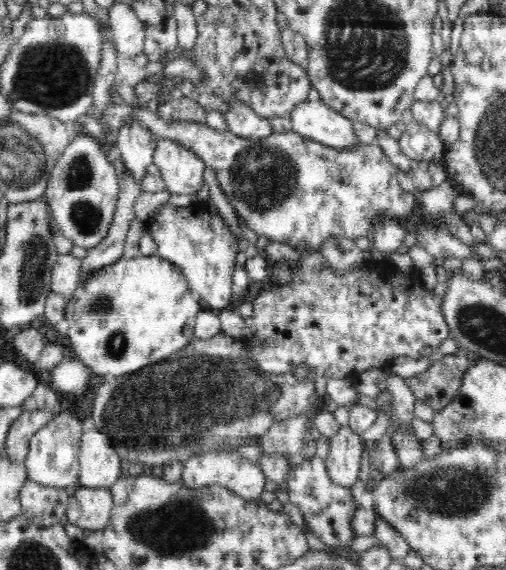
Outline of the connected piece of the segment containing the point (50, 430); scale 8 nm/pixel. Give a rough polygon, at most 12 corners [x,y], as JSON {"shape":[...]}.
{"shape":[[58,409],[32,435],[30,481],[64,489],[79,483],[84,425]]}

